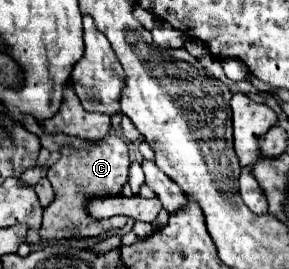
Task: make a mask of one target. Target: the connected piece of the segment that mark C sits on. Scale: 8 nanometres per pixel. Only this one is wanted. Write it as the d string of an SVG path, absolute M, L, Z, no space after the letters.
M104 136L90 150L80 150L74 146L64 146L60 150L60 160L48 170L48 180L56 190L56 200L44 210L44 222L40 226L42 240L64 240L64 238L98 238L108 236L114 230L120 230L128 218L114 216L108 220L92 220L84 212L84 204L88 196L84 192L90 190L110 190L112 194L120 194L124 184L128 182L128 148L124 140L118 136Z

